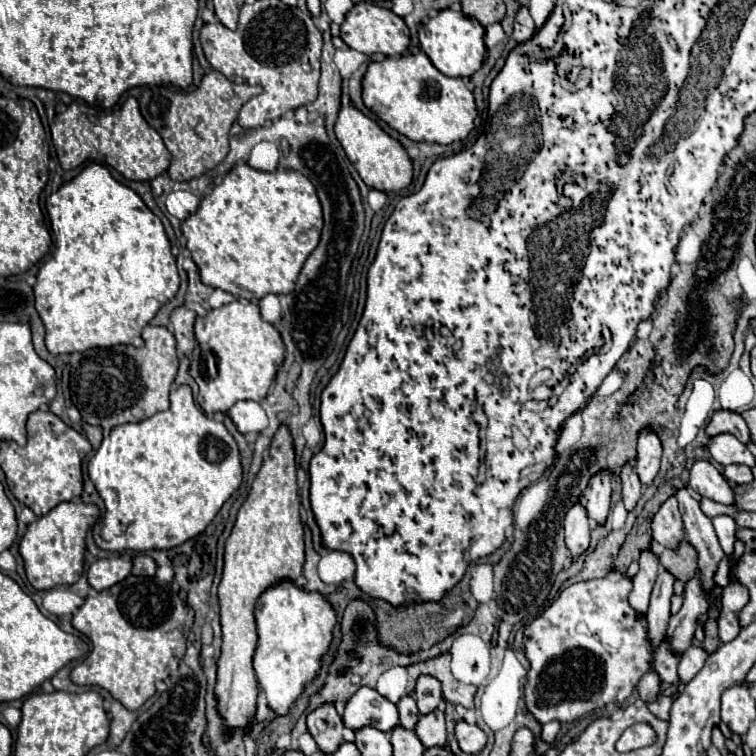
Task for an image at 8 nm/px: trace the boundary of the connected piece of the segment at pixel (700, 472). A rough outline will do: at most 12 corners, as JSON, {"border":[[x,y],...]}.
{"border":[[696,461],[688,485],[730,505],[732,487],[710,461]]}

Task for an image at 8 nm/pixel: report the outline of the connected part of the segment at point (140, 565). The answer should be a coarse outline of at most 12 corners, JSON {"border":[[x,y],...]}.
{"border":[[148,555],[134,559],[132,575],[152,577],[156,573],[156,563]]}

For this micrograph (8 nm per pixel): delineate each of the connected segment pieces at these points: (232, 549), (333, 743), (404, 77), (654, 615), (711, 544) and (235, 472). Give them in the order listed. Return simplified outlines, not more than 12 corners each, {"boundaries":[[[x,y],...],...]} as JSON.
{"boundaries":[[[280,425],[226,541],[218,711],[250,727],[254,607],[296,579],[304,525]],[[332,701],[306,717],[318,749],[332,755],[342,739],[344,721]],[[422,51],[370,63],[370,113],[418,143],[462,141],[466,83]],[[660,571],[646,613],[652,645],[666,637],[674,577]],[[686,487],[674,493],[686,539],[698,551],[704,589],[724,557],[712,521]],[[172,389],[88,475],[96,545],[172,549],[240,487],[236,441]]]}

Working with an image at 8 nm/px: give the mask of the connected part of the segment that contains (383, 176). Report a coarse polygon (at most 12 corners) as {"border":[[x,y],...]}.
{"border":[[344,107],[336,139],[370,189],[412,181],[404,147]]}

